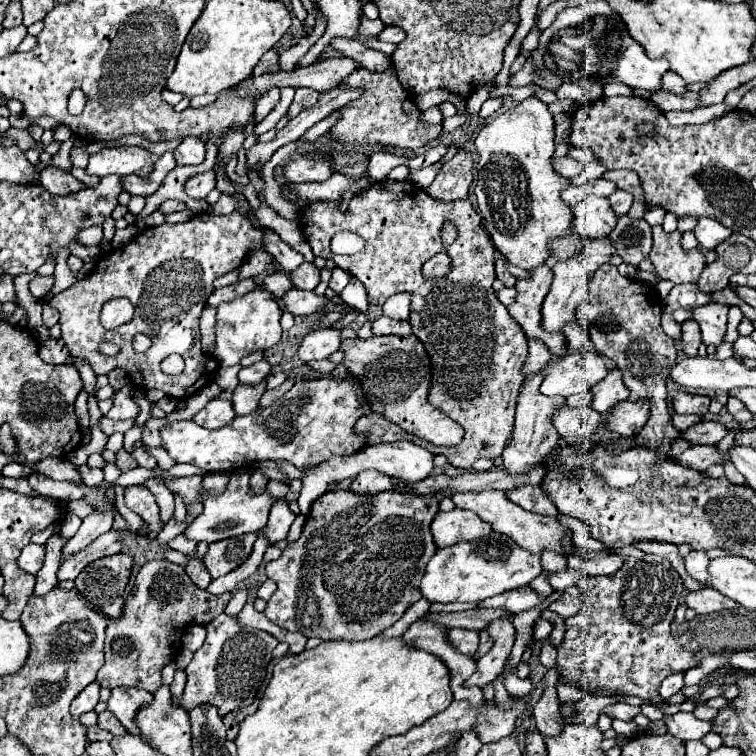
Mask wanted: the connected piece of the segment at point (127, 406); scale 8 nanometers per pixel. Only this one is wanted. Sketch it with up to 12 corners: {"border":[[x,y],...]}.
{"border":[[125,384],[113,394],[113,406],[107,412],[111,420],[137,416],[133,388]]}

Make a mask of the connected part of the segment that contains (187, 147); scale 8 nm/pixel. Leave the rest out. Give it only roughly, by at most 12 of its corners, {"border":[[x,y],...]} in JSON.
{"border":[[183,138],[173,150],[177,166],[201,164],[205,144]]}

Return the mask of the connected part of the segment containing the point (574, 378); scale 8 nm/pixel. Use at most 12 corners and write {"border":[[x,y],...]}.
{"border":[[573,352],[547,368],[541,392],[563,396],[601,382],[597,352]]}

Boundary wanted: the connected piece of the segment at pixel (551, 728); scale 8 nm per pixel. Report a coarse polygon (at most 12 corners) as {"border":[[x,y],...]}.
{"border":[[547,668],[543,694],[535,706],[537,730],[559,734],[563,718],[555,684],[559,674]]}

